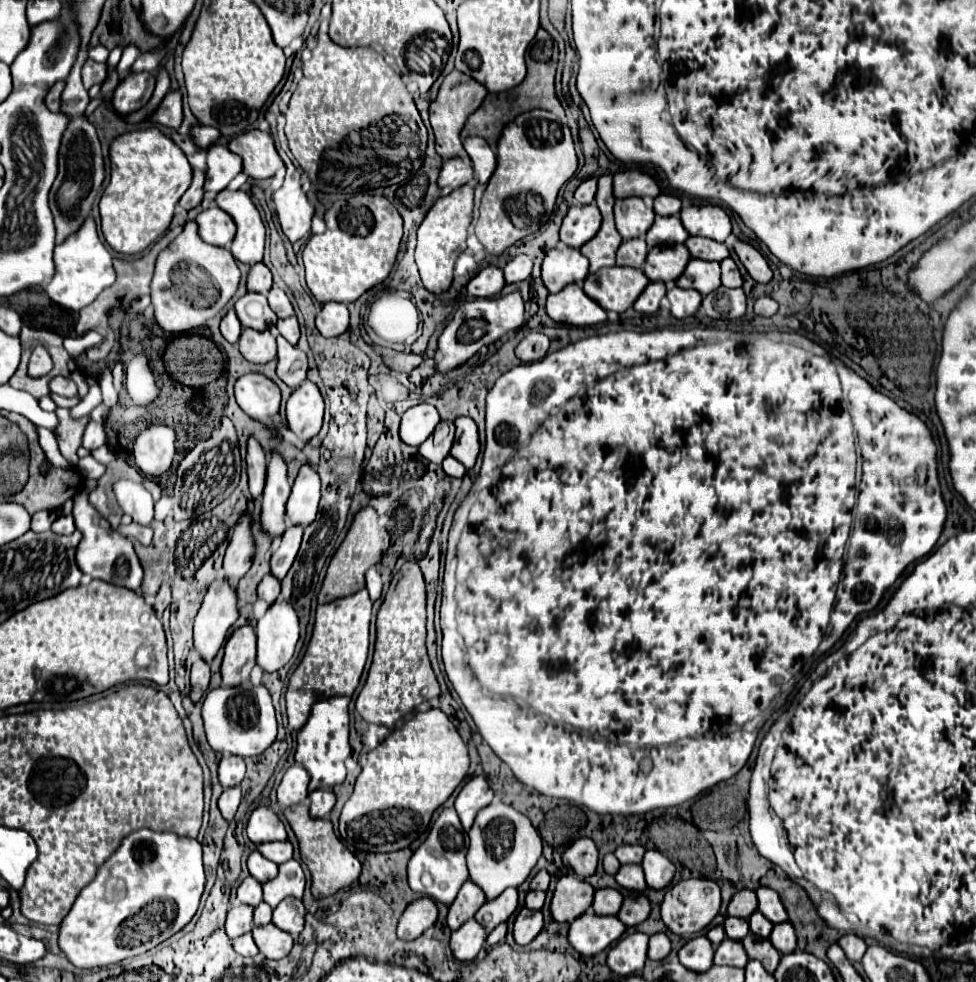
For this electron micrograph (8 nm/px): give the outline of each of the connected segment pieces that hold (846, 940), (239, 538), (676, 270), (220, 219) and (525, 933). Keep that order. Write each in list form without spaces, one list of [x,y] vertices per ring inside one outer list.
[[[853,933],[851,935],[843,935],[839,939],[839,947],[845,951],[849,961],[853,961],[853,963],[859,963],[863,959],[863,955],[865,955],[865,949],[867,949],[865,941],[861,937],[853,935]]]
[[[243,513],[235,525],[233,537],[231,537],[227,553],[225,553],[223,573],[233,585],[237,585],[237,581],[249,571],[249,567],[253,563],[251,559],[255,557],[255,541],[253,541],[251,525],[253,525],[251,515]]]
[[[685,245],[653,247],[645,261],[645,275],[649,281],[673,283],[685,271],[691,255]]]
[[[217,205],[203,209],[197,217],[199,223],[199,235],[203,241],[217,245],[217,247],[229,247],[233,237],[235,237],[235,221],[231,215],[223,213]]]
[[[523,907],[519,911],[519,915],[515,917],[515,925],[513,925],[513,937],[517,945],[527,945],[531,943],[539,931],[543,929],[543,915],[541,911],[533,911]]]

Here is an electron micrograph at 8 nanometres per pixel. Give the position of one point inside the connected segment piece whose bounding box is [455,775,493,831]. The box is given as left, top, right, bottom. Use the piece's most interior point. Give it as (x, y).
(476, 793)

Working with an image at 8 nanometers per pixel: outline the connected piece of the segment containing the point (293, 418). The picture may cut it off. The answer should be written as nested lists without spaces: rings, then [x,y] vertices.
[[[309,379],[291,393],[287,401],[287,423],[303,443],[311,441],[321,431],[323,397]]]

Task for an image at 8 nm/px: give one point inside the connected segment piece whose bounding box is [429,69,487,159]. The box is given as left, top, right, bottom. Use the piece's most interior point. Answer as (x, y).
(460, 95)

